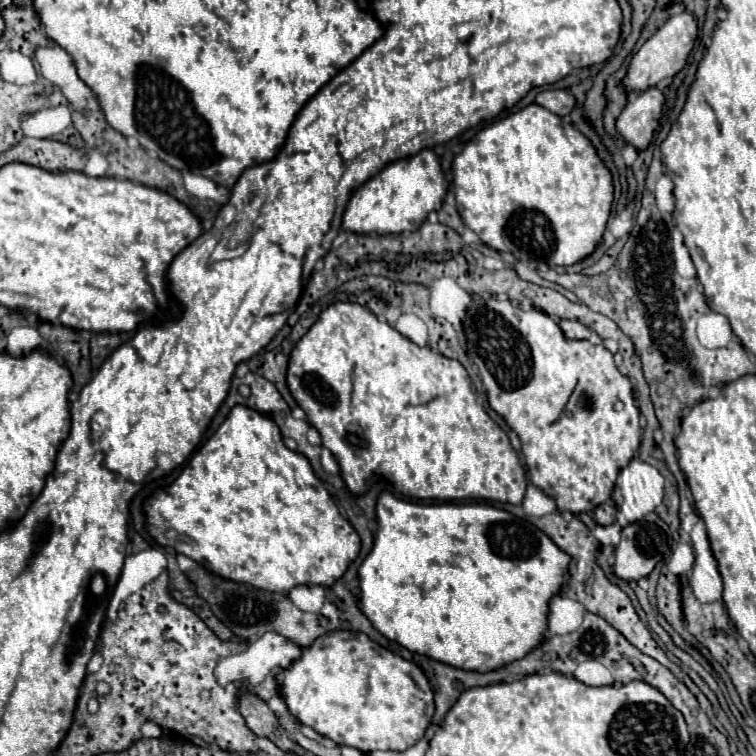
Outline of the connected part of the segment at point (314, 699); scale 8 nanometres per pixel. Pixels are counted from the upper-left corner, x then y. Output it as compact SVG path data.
M330 631L326 633L324 637L318 637L312 645L308 647L302 647L302 653L296 661L292 661L292 665L288 665L284 669L284 679L282 679L282 685L280 685L280 695L288 707L288 711L306 727L312 727L316 733L332 739L336 745L348 745L348 747L354 747L354 749L360 749L364 753L368 751L374 751L374 749L380 749L380 751L388 751L388 749L394 749L394 751L404 751L408 749L410 745L414 745L418 739L424 737L424 731L426 727L430 725L432 721L432 715L434 715L434 695L432 695L432 689L428 685L428 679L426 675L422 673L420 667L416 667L412 661L406 661L398 655L394 655L392 651L380 647L378 643L374 643L368 635L364 633L352 633L352 631Z

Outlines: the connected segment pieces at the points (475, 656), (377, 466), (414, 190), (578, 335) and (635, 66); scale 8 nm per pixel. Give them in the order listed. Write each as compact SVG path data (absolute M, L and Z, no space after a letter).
M382 491L376 501L376 535L370 553L362 561L358 569L358 587L360 587L360 611L372 621L372 625L388 639L400 643L412 653L420 653L426 657L432 657L436 661L448 663L452 667L468 669L468 671L492 671L502 665L508 665L516 659L522 659L528 655L534 647L540 645L548 625L548 601L552 595L556 595L564 583L564 573L568 569L570 557L560 551L548 535L544 535L540 529L536 529L530 521L520 519L504 509L494 509L490 505L458 505L458 503L412 503L394 497L390 491Z
M338 301L330 305L328 309L324 309L324 313L320 313L316 325L312 325L312 329L308 329L308 333L304 333L304 337L296 343L296 349L292 349L292 361L288 361L288 389L292 397L298 401L298 405L304 409L308 423L316 427L318 433L322 435L322 447L330 449L332 455L338 459L340 475L346 487L354 495L366 493L366 479L374 473L380 473L382 477L392 481L398 493L406 497L414 497L414 499L440 499L440 501L488 499L488 501L502 501L502 503L512 503L512 505L520 505L524 499L526 477L518 461L518 455L512 449L508 435L488 417L484 407L478 405L476 395L472 393L466 369L458 361L448 359L428 347L418 347L410 339L402 337L388 323L378 321L378 317L368 307L362 307L360 303L340 303Z
M424 149L412 157L404 157L386 165L376 177L356 189L348 201L342 229L354 233L402 233L422 225L430 211L438 211L446 195L446 179L434 151Z
M562 319L560 321L560 329L564 331L564 335L568 339L588 339L590 337L590 331L578 323L578 321L568 321L568 319Z
M680 11L678 15L674 15L672 19L668 19L642 47L640 51L632 57L630 65L628 65L628 73L622 79L622 87L626 93L638 93L638 91L646 91L650 87L656 87L660 81L664 79L672 79L686 63L688 53L694 47L696 41L696 19L692 13L688 11Z

